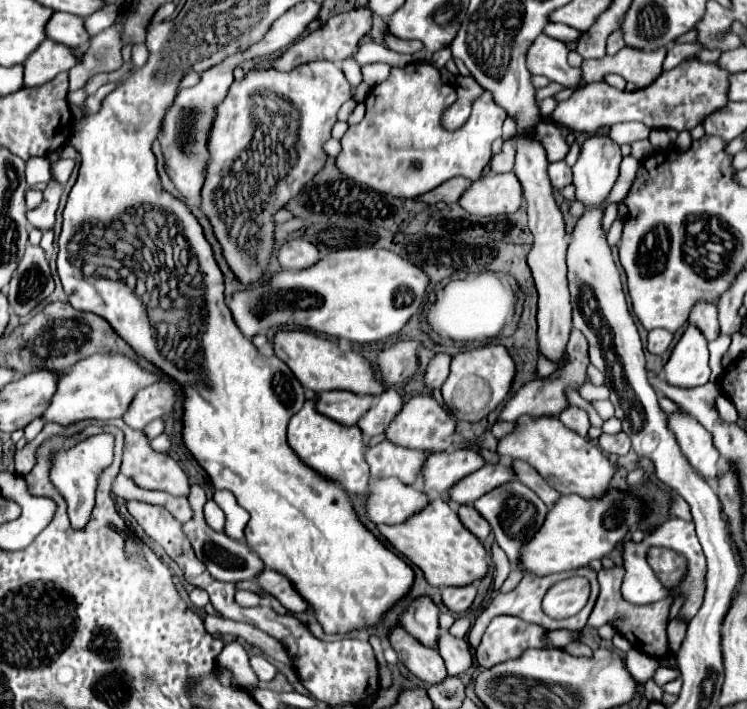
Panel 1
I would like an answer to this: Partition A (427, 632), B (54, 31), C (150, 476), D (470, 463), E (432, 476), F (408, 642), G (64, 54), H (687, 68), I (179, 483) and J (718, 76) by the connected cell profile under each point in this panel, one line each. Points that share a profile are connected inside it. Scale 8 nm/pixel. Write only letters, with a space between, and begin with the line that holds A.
A
B
C I
D E
F
G
H J

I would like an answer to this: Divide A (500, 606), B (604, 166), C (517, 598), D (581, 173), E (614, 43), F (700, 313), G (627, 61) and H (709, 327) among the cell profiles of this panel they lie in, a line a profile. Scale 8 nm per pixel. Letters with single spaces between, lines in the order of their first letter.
A C
B D
E
F H
G

